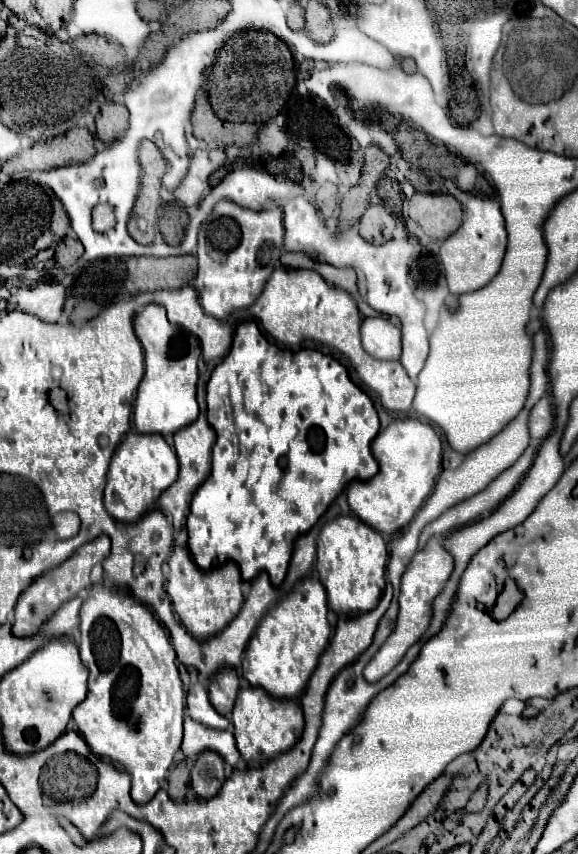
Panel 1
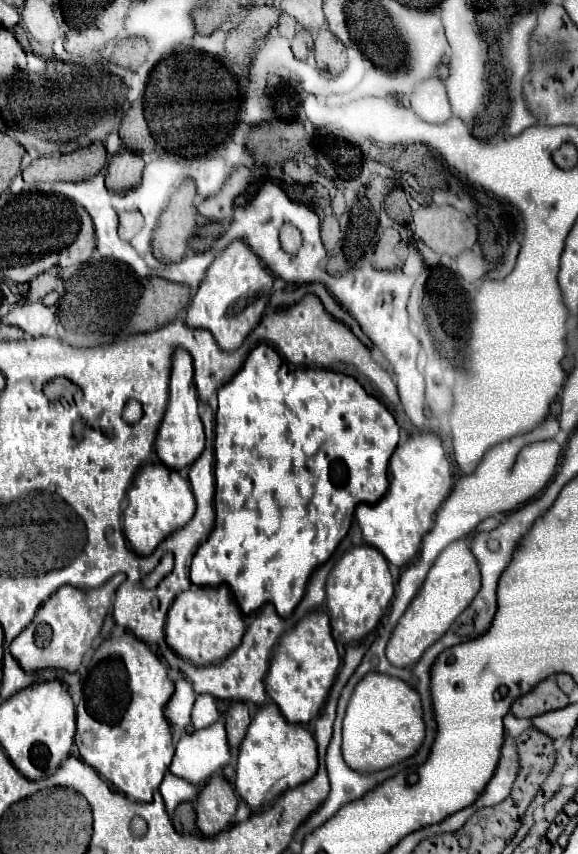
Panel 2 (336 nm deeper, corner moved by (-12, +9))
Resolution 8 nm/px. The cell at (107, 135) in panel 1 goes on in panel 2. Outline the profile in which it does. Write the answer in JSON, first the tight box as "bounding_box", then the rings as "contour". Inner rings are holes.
{"bounding_box":[106,149,144,191],"contour":[[[122,149],[116,157],[112,157],[106,173],[106,187],[110,191],[130,191],[142,179],[144,161],[138,153]]]}

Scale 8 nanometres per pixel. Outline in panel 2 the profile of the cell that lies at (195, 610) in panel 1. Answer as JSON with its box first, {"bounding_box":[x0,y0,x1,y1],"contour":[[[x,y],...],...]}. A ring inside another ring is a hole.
{"bounding_box":[166,585,246,667],"contour":[[[192,585],[188,591],[180,593],[174,603],[172,611],[168,611],[168,621],[166,621],[166,643],[168,647],[188,659],[194,665],[206,667],[220,663],[238,647],[242,641],[242,635],[246,631],[244,617],[234,603],[228,587],[196,587]]]}

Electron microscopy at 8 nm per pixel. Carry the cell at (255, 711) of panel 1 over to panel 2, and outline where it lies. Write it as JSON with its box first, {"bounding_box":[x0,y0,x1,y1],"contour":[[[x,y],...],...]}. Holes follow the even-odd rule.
{"bounding_box":[236,703,318,809],"contour":[[[274,703],[258,709],[248,733],[240,745],[238,765],[236,765],[236,793],[252,809],[262,809],[270,805],[284,791],[310,781],[318,771],[316,741],[302,725],[286,723],[284,715]]]}

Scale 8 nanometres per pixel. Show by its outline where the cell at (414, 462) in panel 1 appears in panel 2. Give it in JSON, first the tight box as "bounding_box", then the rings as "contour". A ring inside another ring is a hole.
{"bounding_box":[356,433,452,567],"contour":[[[432,433],[412,435],[400,445],[388,467],[390,489],[378,503],[362,503],[356,507],[356,521],[362,529],[362,539],[370,547],[378,547],[386,561],[396,567],[406,567],[420,551],[424,535],[434,525],[436,509],[442,505],[452,487],[450,463],[446,461],[442,441]]]}

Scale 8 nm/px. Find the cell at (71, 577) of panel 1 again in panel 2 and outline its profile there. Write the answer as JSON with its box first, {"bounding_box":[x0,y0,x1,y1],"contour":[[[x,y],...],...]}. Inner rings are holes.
{"bounding_box":[10,573,126,673],"contour":[[[124,573],[114,575],[110,581],[106,581],[102,587],[98,589],[90,589],[90,591],[80,591],[72,585],[64,585],[60,587],[38,611],[34,621],[12,641],[10,645],[10,653],[12,657],[18,661],[18,665],[26,671],[26,673],[38,673],[42,669],[66,669],[70,673],[76,673],[82,665],[84,655],[94,649],[96,639],[102,631],[104,619],[110,611],[110,603],[112,603],[112,595],[118,589],[118,585],[126,579]],[[46,623],[52,627],[52,641],[48,647],[40,649],[36,647],[34,641],[34,629],[36,625]]]}

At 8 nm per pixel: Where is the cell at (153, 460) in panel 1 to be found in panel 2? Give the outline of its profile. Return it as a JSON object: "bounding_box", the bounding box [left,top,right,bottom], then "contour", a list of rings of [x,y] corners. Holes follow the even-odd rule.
{"bounding_box":[124,463,194,557],"contour":[[[148,463],[138,471],[128,491],[128,507],[124,509],[124,535],[132,551],[140,557],[146,557],[158,547],[160,541],[182,529],[192,519],[194,511],[194,495],[180,473],[162,463]]]}

